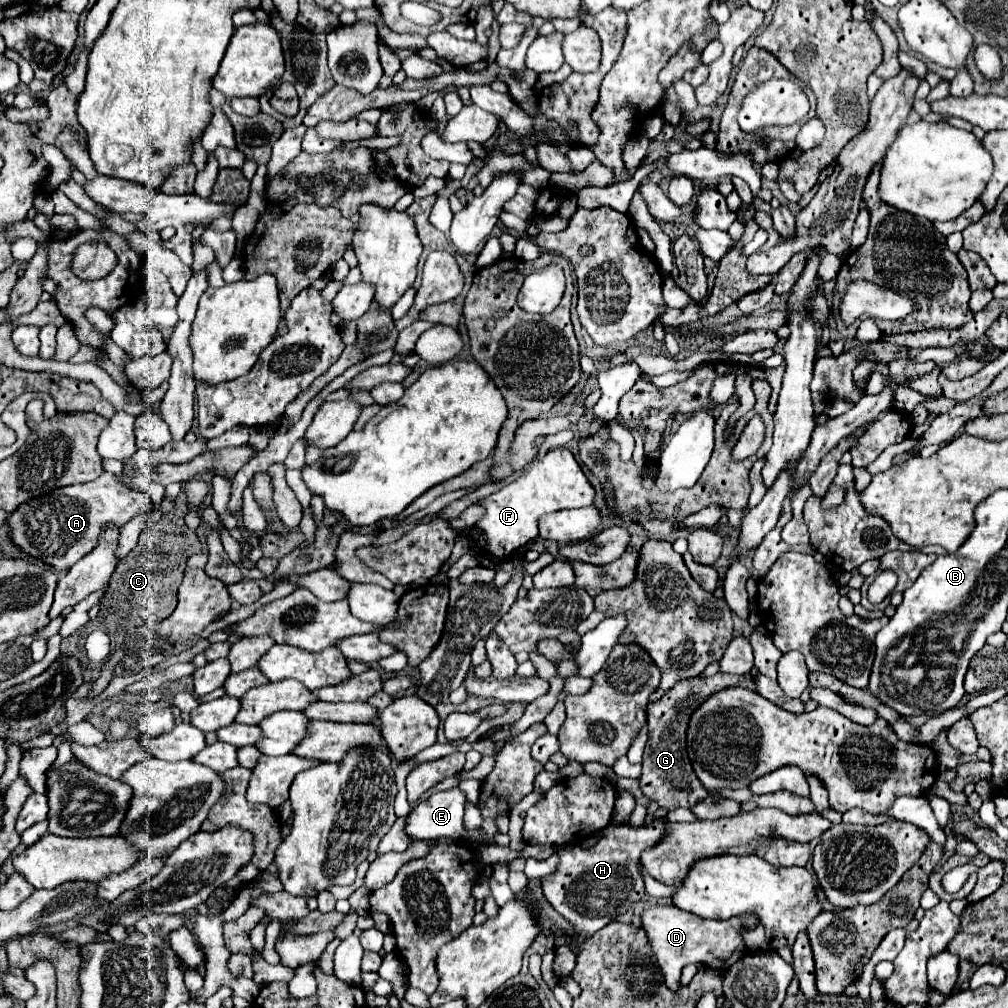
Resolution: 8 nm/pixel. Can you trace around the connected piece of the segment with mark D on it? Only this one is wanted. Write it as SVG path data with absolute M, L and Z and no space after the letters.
M654 905L642 913L642 927L650 937L652 951L658 957L658 965L664 973L666 985L672 991L680 989L680 969L684 969L690 963L702 963L708 967L728 969L732 963L742 959L746 945L740 937L740 929L754 927L754 925L756 925L754 915L740 915L726 921L702 919L682 909L676 909L674 905Z

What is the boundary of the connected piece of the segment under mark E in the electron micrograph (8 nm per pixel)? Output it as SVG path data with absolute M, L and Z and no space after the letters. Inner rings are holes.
M458 787L430 795L412 809L406 819L404 833L410 839L448 837L456 845L468 845L468 849L476 849L476 843L464 831L464 801L466 795Z

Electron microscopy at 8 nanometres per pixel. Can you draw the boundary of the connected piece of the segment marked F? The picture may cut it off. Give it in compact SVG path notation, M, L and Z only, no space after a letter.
M558 447L548 451L540 461L530 463L518 479L478 501L478 505L482 505L486 513L474 527L484 535L484 553L496 559L508 559L512 551L524 547L528 541L538 537L540 515L554 513L560 509L592 505L594 495L596 491L592 489L592 485L588 483L586 475L582 473L580 465L568 449Z

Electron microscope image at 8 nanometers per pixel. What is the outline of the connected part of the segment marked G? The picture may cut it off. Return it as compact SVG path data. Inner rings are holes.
M716 673L714 677L702 679L702 677L692 677L684 679L678 685L674 685L660 701L652 703L648 707L648 743L644 749L644 761L642 761L642 775L640 775L640 789L644 797L658 801L660 807L666 807L668 811L678 809L678 807L692 807L698 801L702 801L708 791L700 783L700 779L694 775L690 759L686 755L686 729L688 729L688 719L692 711L706 701L712 693L730 687L730 685L740 685L746 689L754 689L752 677L750 675L728 675L728 673Z

